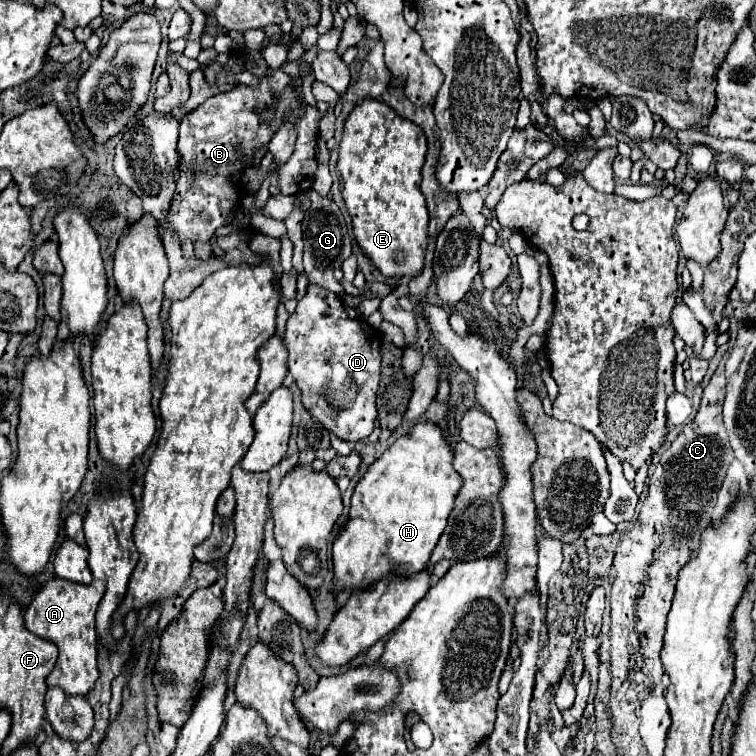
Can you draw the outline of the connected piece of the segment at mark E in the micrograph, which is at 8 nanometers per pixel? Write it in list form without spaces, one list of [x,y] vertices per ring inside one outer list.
[[[366,99],[354,107],[344,123],[344,137],[340,143],[338,175],[342,179],[342,197],[352,217],[354,239],[364,255],[384,277],[408,277],[414,279],[424,269],[424,255],[428,247],[428,209],[420,191],[420,169],[426,157],[426,135],[418,125],[398,117],[386,103]]]

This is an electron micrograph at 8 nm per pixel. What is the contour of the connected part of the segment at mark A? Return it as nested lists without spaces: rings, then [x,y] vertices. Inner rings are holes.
[[[54,577],[38,591],[30,607],[26,609],[24,613],[26,629],[42,639],[56,643],[60,651],[58,663],[46,681],[50,689],[60,687],[66,695],[80,695],[80,697],[84,697],[94,689],[94,683],[100,673],[96,665],[98,641],[94,641],[96,639],[94,617],[102,597],[104,597],[102,581],[92,581],[90,585],[78,585],[78,583]]]

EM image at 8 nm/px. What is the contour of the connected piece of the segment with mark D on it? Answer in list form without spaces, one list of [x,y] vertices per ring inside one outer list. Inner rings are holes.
[[[310,285],[306,295],[298,301],[296,311],[290,315],[282,341],[288,349],[288,369],[302,389],[302,403],[306,411],[342,441],[356,443],[366,439],[372,433],[378,415],[376,393],[380,383],[380,333],[362,319],[348,319],[344,303],[336,293]]]

